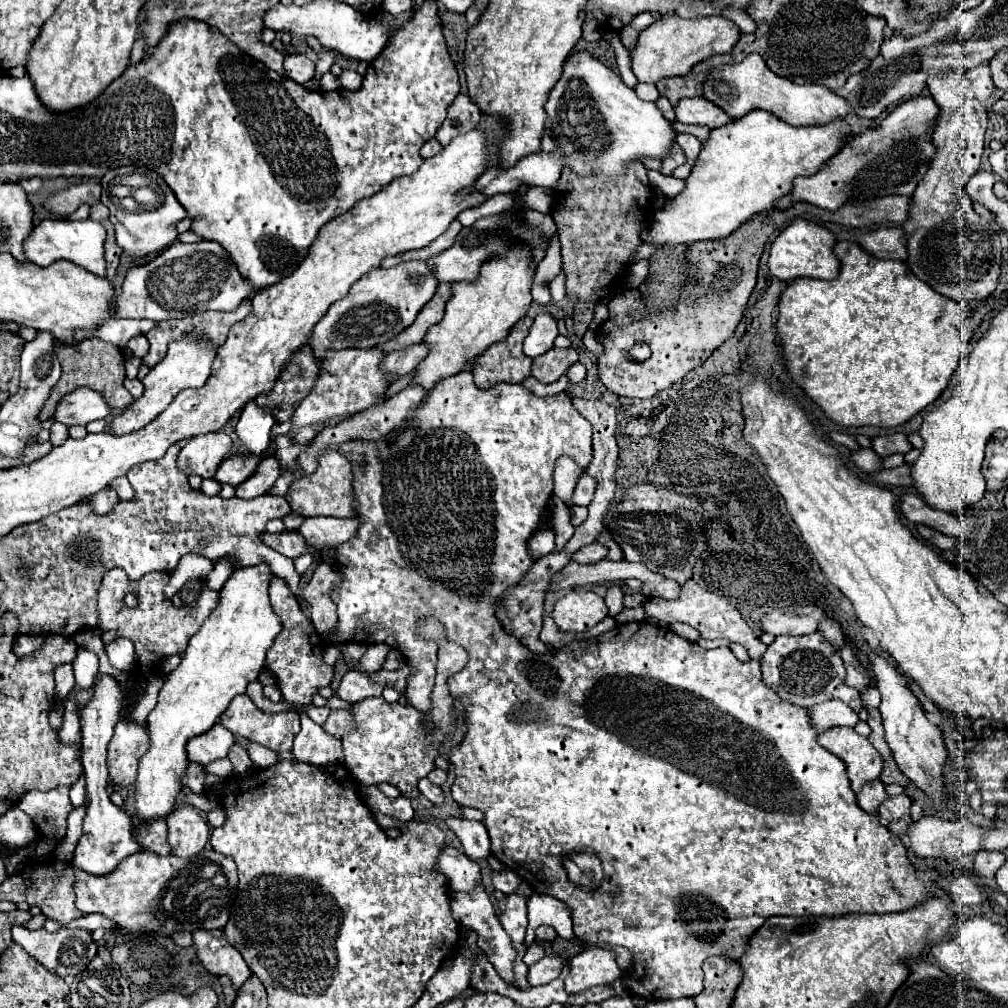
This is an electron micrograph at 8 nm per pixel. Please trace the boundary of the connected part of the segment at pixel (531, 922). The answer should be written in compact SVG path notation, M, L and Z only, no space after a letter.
M532 894L532 898L528 898L528 926L524 940L526 947L535 941L534 932L540 924L552 926L564 940L574 938L570 910L566 910L566 904L554 900L552 896Z

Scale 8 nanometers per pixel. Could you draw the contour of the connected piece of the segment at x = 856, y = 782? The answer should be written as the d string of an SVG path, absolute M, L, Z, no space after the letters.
M832 728L830 732L822 732L818 744L846 764L854 792L860 792L866 782L878 780L884 760L868 738L858 736L852 728Z

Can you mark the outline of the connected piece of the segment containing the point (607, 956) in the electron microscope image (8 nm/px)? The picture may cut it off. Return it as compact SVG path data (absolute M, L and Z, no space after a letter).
M588 946L570 958L570 974L564 980L564 988L568 994L578 994L598 984L612 984L620 974L614 952L602 946Z

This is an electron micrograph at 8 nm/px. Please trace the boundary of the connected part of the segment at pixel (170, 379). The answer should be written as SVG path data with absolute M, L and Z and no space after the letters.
M184 336L182 340L176 340L168 346L168 352L164 356L164 360L160 364L156 364L148 374L146 378L142 380L144 384L144 394L134 400L122 414L118 414L108 430L110 434L114 436L122 436L122 434L130 434L138 428L144 428L148 422L152 422L172 400L178 392L182 392L184 388L200 388L210 372L212 372L212 362L216 358L216 348L210 346L210 342L202 342L198 338L192 338L192 336Z

